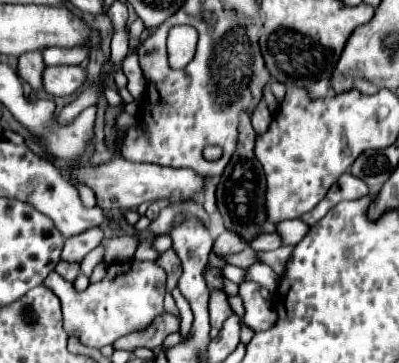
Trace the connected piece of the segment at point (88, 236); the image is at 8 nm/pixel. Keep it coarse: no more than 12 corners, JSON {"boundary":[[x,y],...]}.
{"boundary":[[92,227],[64,241],[62,259],[80,263],[102,241]]}

